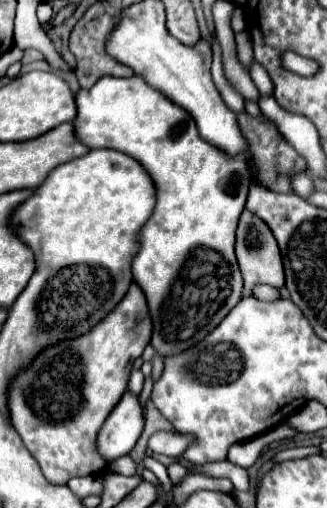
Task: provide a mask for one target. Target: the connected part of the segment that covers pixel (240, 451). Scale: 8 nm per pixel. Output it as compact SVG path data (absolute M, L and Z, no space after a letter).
M278 426L262 436L238 442L229 448L227 460L243 468L251 467L258 459L262 449L273 441L292 438L296 432L288 426Z

